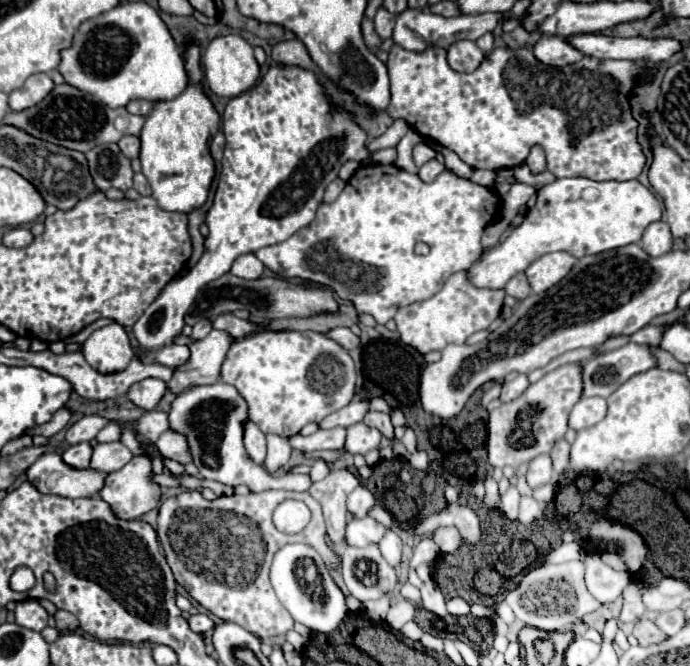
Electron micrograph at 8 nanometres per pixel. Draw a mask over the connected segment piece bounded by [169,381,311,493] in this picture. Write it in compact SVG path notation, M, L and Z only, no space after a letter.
M217 381L215 385L191 387L175 395L175 401L171 403L171 411L169 411L171 429L189 437L189 447L191 447L191 453L195 455L193 463L197 465L201 477L219 481L229 487L247 485L255 493L267 491L267 489L307 491L311 487L309 475L275 473L273 477L261 465L251 463L251 457L247 455L243 447L243 421L245 419L247 419L247 403L243 401L243 397L237 393L233 385L227 385L223 381Z

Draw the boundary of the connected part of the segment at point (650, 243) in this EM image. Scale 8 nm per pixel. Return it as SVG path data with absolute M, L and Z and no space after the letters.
M665 221L651 223L639 241L639 247L643 247L643 251L647 251L647 255L651 257L665 255L667 251L671 251L671 245L673 245L673 235Z

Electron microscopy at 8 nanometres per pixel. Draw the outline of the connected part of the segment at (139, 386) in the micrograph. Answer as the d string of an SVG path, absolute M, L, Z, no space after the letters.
M143 379L143 381L135 383L135 385L131 385L127 397L137 407L143 407L145 411L151 411L161 401L165 391L167 391L165 381L161 381L161 379Z

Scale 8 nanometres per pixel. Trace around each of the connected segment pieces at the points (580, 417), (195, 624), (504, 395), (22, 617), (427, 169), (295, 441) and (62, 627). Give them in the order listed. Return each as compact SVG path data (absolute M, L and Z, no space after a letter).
M581 397L579 403L571 409L569 415L569 427L579 431L585 427L591 427L595 423L599 423L607 413L607 403L603 397Z
M195 613L195 615L189 617L189 627L195 633L205 633L205 631L213 629L213 621L207 615L203 615L203 613Z
M517 375L513 381L505 381L503 383L503 389L501 389L501 401L507 403L507 401L513 401L517 399L525 389L529 387L529 381L525 375Z
M27 599L17 603L15 609L15 623L33 631L41 631L47 625L47 611L43 609L43 605L35 599Z
M431 159L429 163L425 163L425 165L419 169L419 177L421 177L423 181L433 181L443 169L445 169L443 163L439 163L437 159Z
M333 427L333 429L319 429L309 437L293 435L293 437L289 437L289 443L293 449L311 453L311 451L319 451L319 449L343 449L345 437L347 437L345 427Z
M57 611L55 613L55 619L57 619L57 629L59 633L71 633L79 627L79 621L75 619L75 615L71 615L69 611Z

